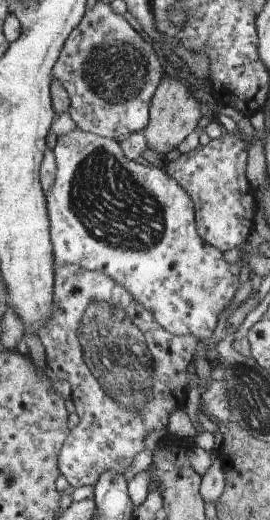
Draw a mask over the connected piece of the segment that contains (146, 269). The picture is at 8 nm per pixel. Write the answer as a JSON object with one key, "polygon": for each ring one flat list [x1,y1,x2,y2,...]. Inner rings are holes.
{"polygon":[[77,126,72,132,57,137,57,143,53,150,56,155,58,170,56,185,47,193,47,196,52,221,52,242,54,256,56,257,55,267,78,265,88,270,102,271,117,283,126,287,137,300,146,308,149,308,167,331,176,336,196,335,197,339,201,341,209,339,217,329,219,315,233,301,233,297,237,295,237,289,241,287,241,265,238,262,227,263,220,248,207,243,201,237,196,222,195,206,193,200,187,195,185,188,181,187,177,180,173,179,164,168,154,167,141,159,129,159,129,156,124,152,121,141,85,131]]}

